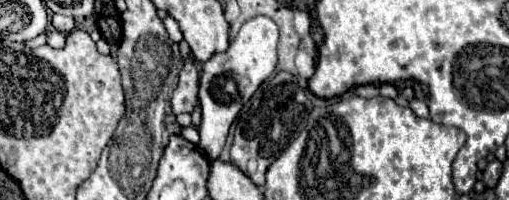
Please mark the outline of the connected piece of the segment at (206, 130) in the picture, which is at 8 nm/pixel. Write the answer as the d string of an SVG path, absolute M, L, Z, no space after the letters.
M255 16L243 24L237 38L223 54L215 54L203 64L199 80L199 104L203 112L203 122L199 126L199 146L209 162L219 158L227 140L227 132L243 104L249 102L255 90L273 74L277 64L277 38L279 30L275 22L267 16Z

